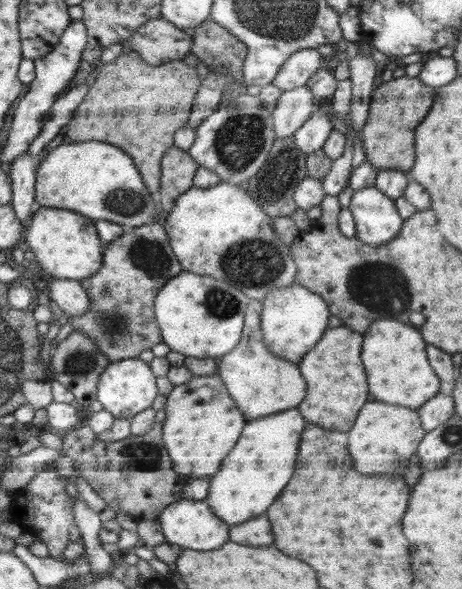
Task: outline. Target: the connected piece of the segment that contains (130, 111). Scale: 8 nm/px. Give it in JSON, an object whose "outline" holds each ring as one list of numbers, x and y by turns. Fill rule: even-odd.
{"outline":[[125,49,114,62,101,65,90,83,87,96,66,124,63,142,103,140,111,144,127,144,127,154,131,150,131,158,135,160,147,190,158,193,162,189,162,159,173,147,175,130,190,126,192,104,201,84,197,69,189,67,183,60,159,67,150,66,137,52],[115,102,117,112,113,112]]}

